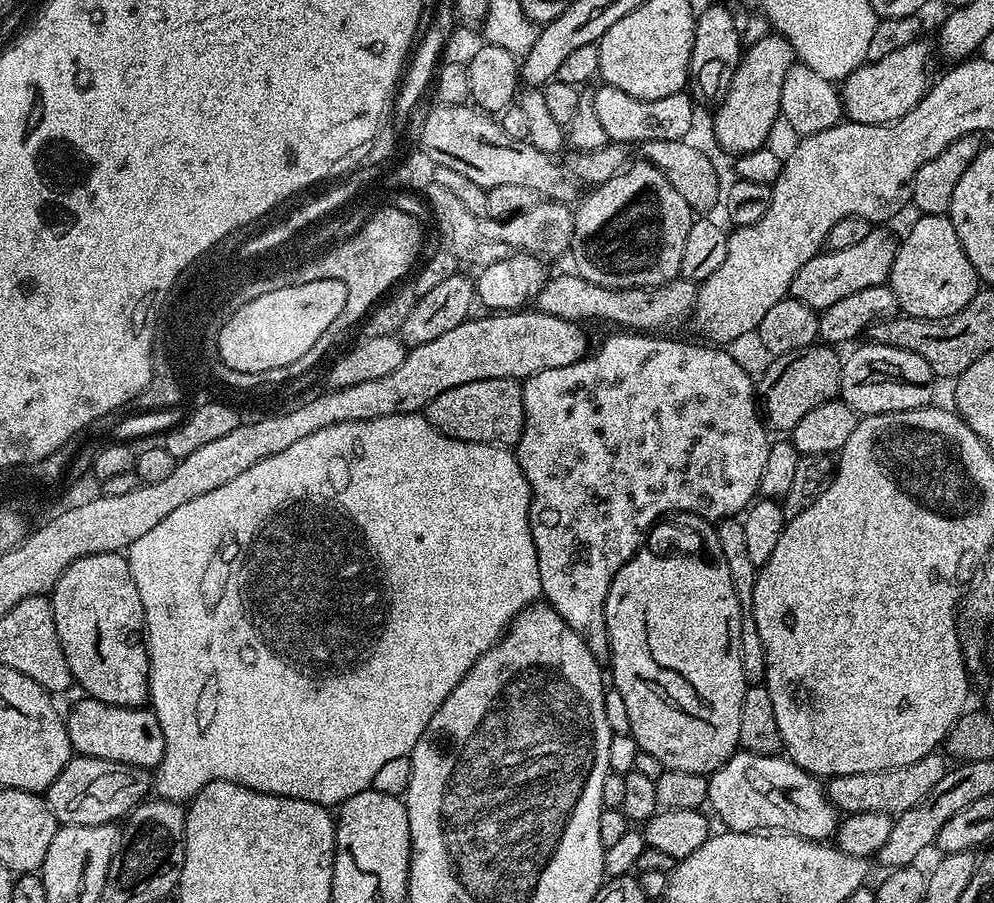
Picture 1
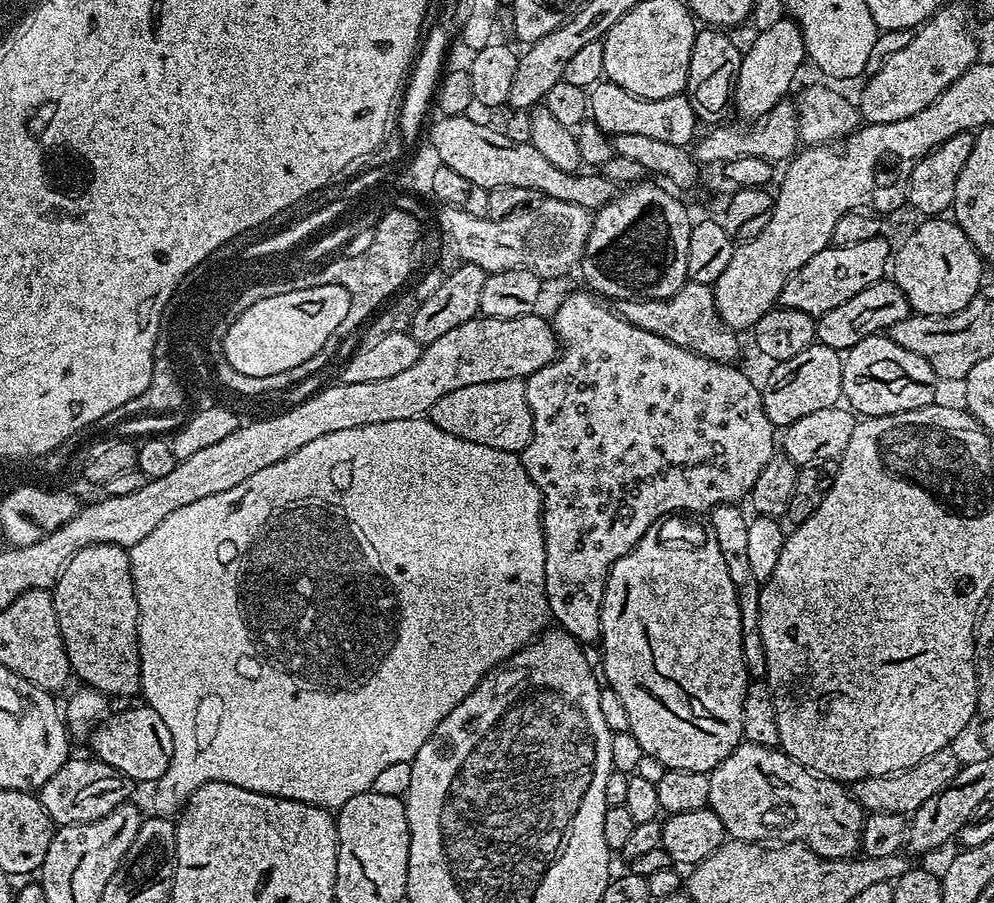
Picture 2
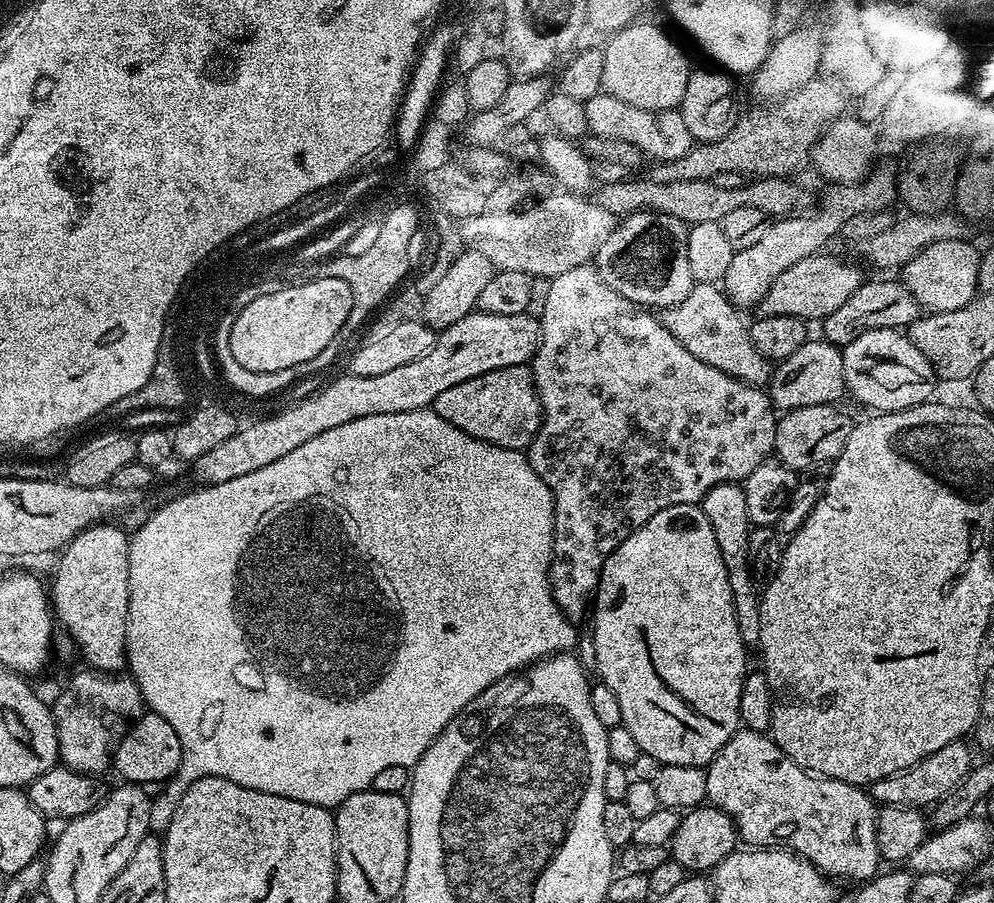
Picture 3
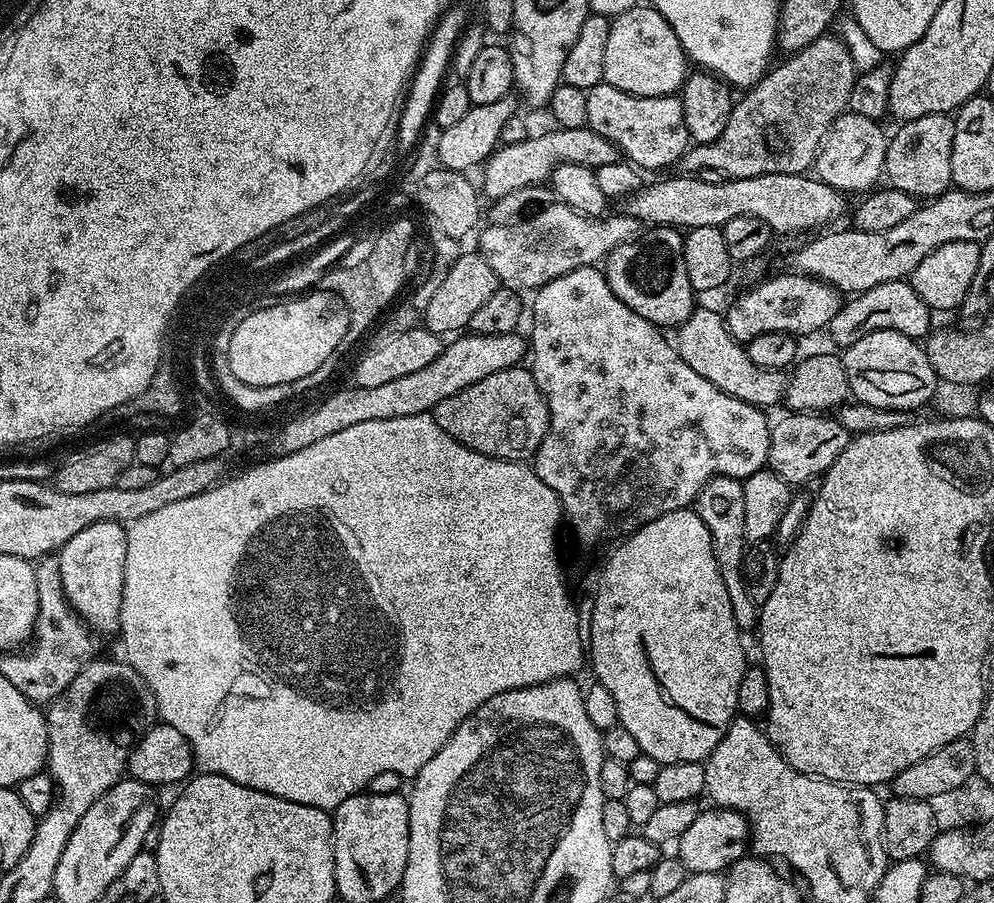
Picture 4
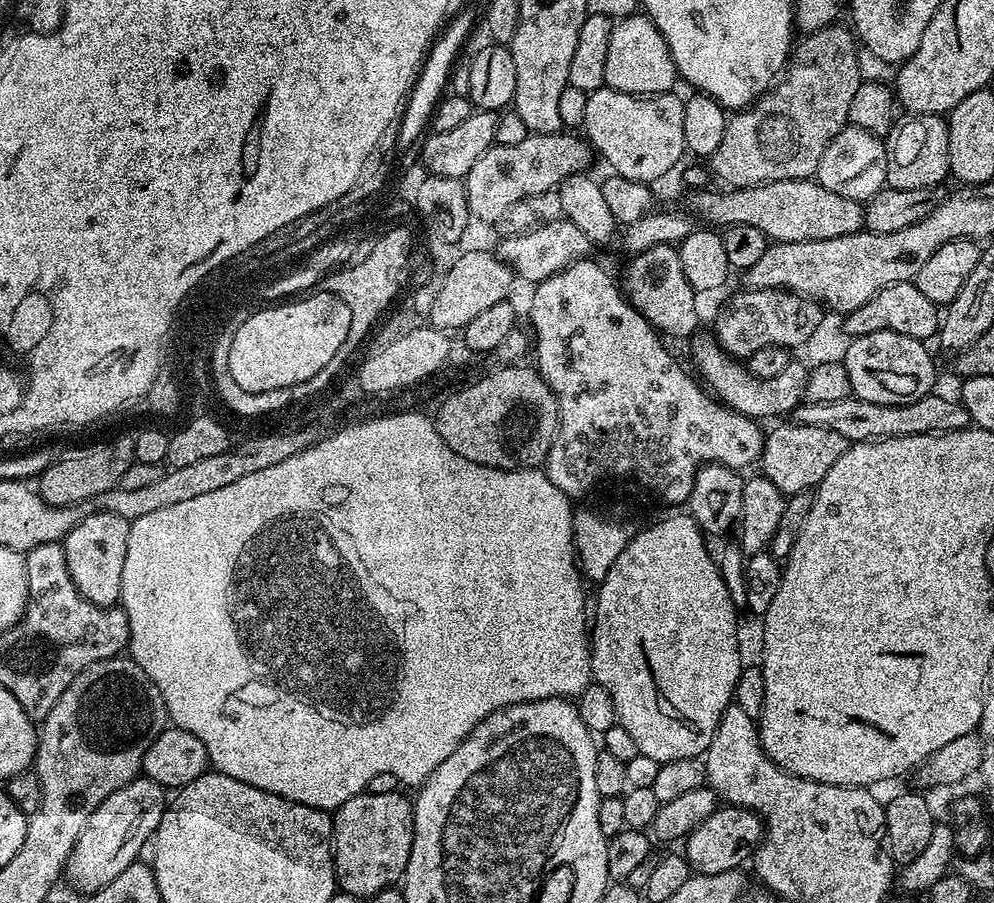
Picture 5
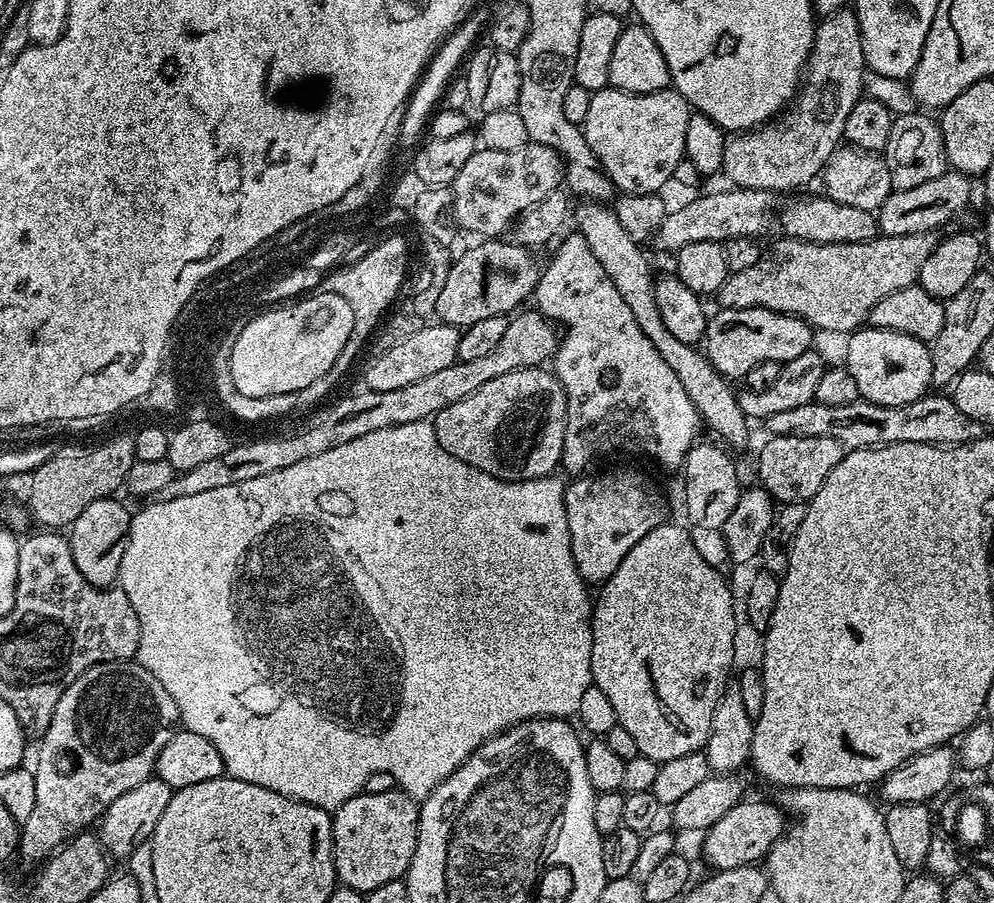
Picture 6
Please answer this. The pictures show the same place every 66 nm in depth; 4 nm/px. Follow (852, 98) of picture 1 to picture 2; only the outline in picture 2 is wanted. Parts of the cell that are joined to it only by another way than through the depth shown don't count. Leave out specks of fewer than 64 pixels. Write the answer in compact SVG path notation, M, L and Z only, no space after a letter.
M947 4L937 8L931 20L915 29L910 38L910 46L889 51L892 53L883 57L881 70L867 77L868 85L865 86L860 100L858 99L858 111L867 123L902 122L902 118L910 118L918 114L918 110L926 110L930 102L934 102L966 69L977 63L976 36L972 33L972 20L968 17L967 10L960 4Z

